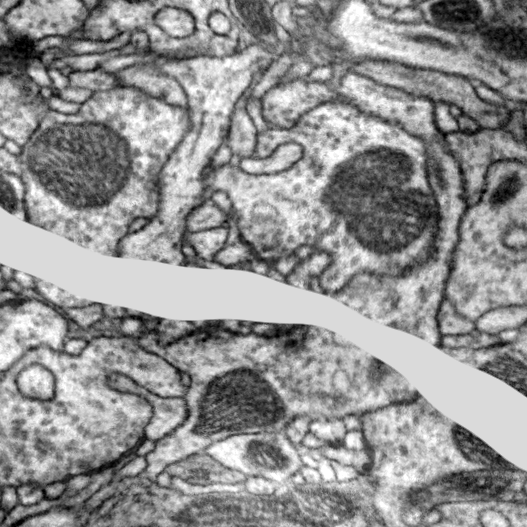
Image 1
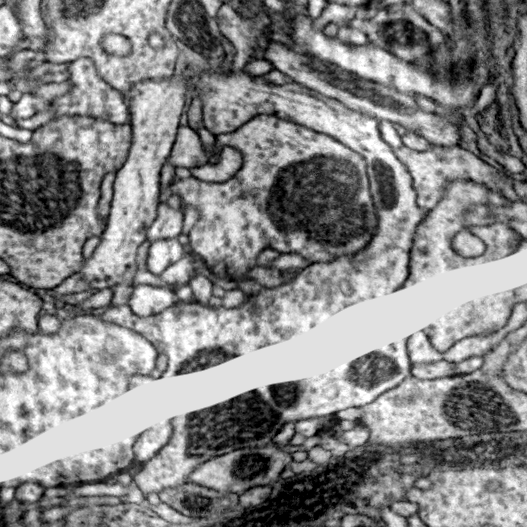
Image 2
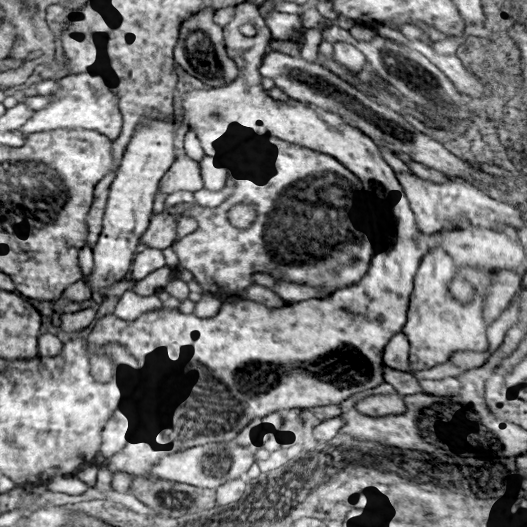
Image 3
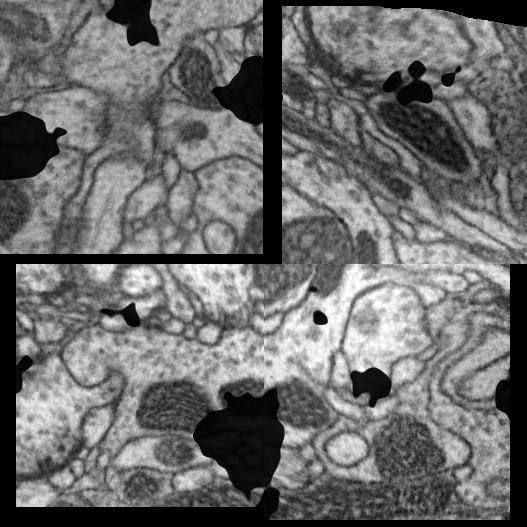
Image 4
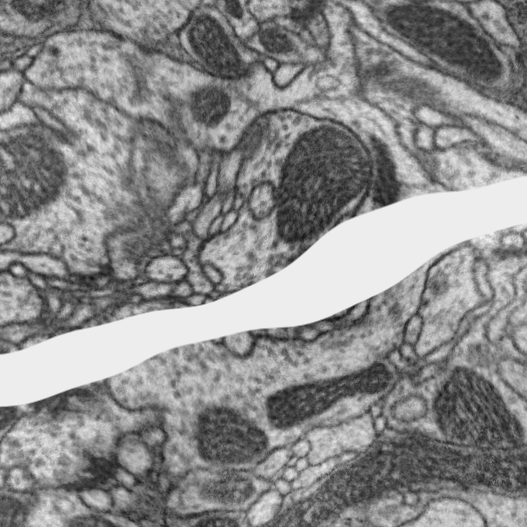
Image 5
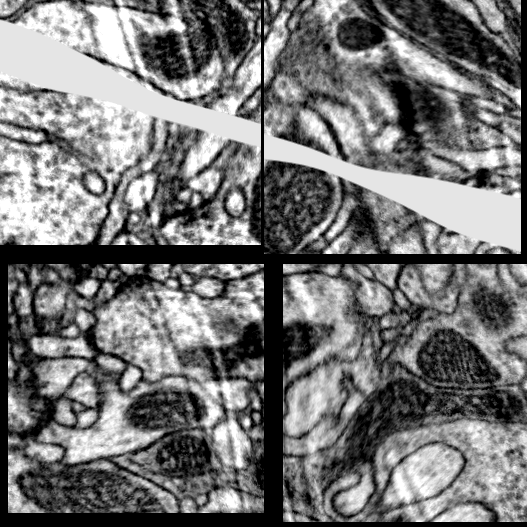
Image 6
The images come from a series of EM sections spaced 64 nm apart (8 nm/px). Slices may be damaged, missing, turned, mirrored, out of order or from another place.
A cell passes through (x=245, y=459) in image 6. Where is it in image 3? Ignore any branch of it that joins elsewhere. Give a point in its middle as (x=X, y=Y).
(x=228, y=493)

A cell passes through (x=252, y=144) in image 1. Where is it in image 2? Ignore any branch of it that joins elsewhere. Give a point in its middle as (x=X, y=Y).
(x=188, y=152)

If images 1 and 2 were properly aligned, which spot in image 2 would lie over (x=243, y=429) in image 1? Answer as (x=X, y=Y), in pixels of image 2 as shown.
(x=235, y=444)

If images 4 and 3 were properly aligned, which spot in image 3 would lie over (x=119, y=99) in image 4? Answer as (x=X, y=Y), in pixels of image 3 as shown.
(x=133, y=85)

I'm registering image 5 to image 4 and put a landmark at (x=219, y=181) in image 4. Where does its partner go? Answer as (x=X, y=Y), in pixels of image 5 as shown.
(x=253, y=148)

